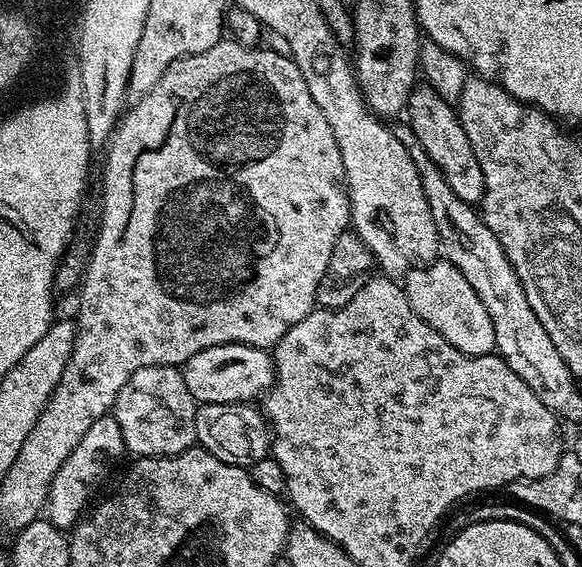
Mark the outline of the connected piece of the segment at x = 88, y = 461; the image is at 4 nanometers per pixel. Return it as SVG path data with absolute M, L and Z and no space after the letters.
M107 414L96 418L92 427L84 434L76 450L68 456L64 466L56 470L56 478L52 478L50 499L46 501L45 519L51 520L57 528L70 530L83 519L87 511L86 503L94 492L94 487L110 472L110 467L127 451L124 436L113 415Z

